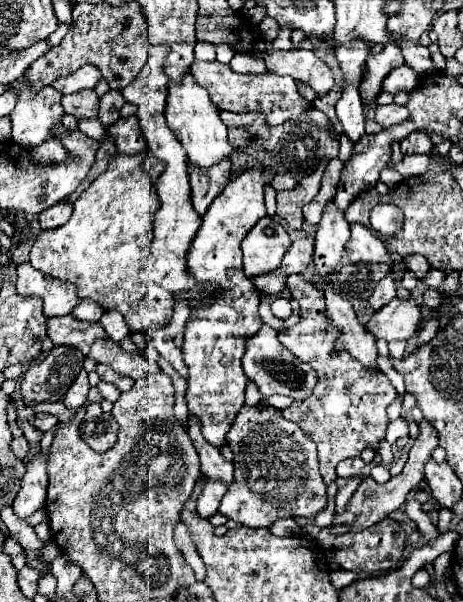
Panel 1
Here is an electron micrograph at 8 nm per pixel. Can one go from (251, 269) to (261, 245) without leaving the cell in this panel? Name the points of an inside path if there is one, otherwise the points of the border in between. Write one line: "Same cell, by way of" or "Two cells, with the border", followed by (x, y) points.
Same cell, by way of (258, 262)

